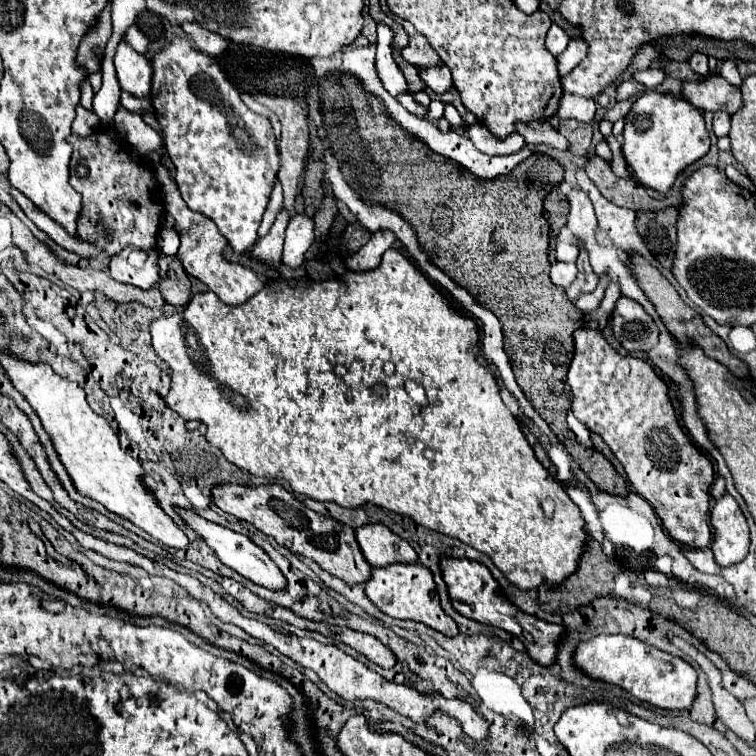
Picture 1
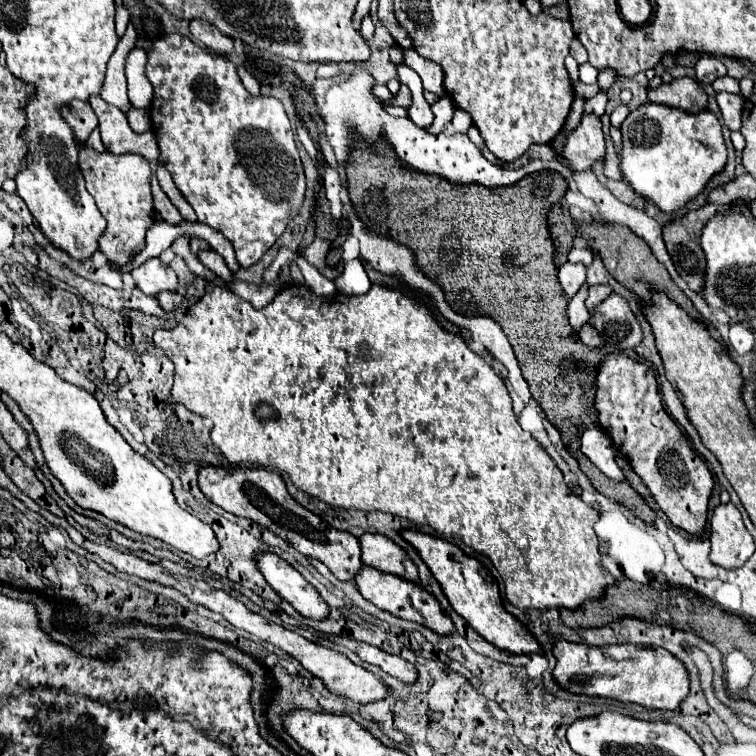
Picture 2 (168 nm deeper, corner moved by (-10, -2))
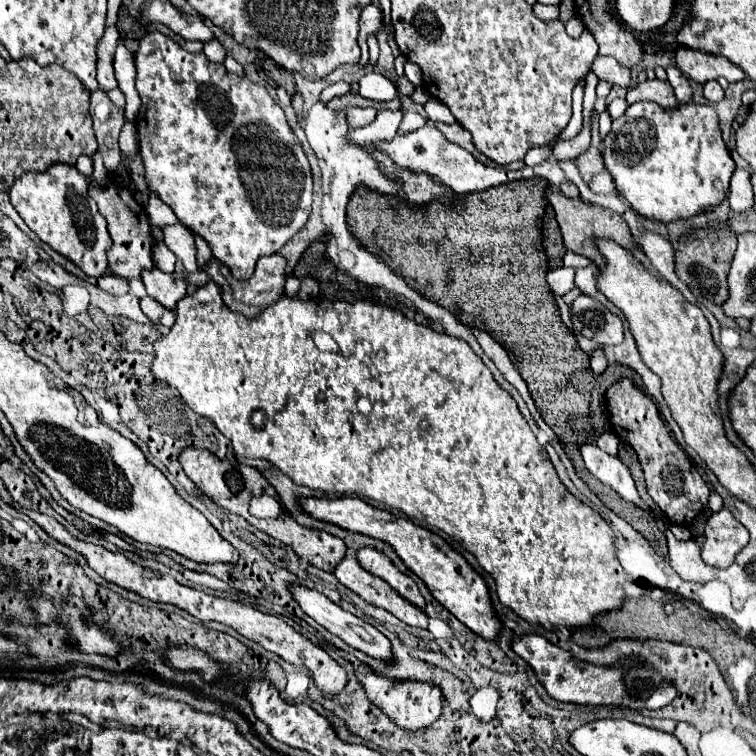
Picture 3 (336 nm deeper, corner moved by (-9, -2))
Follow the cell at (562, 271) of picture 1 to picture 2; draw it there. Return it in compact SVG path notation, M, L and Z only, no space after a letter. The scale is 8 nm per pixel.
M566 262L558 268L558 280L568 298L572 298L584 284L584 272L586 272L584 264L572 264L572 262Z

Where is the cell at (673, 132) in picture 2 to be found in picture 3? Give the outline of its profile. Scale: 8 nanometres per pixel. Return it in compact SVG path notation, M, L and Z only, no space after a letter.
M635 102L625 114L613 120L611 132L603 138L603 162L613 176L617 192L631 204L631 208L649 220L663 224L693 218L715 210L729 190L729 180L735 172L735 162L721 138L717 114L711 106L679 104L675 108L661 108L655 102Z

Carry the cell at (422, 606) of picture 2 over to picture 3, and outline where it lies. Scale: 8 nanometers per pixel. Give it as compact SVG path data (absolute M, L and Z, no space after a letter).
M347 554L335 566L333 574L337 576L337 580L343 586L353 590L365 602L379 606L379 608L385 608L387 612L397 616L401 622L405 622L409 626L419 626L419 628L427 626L425 612L415 608L413 604L409 604L405 598L401 598L385 580L379 580L377 576L363 570L359 560L355 558L355 554Z

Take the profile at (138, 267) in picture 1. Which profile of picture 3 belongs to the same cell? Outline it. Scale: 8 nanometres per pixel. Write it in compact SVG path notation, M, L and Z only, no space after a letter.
M159 268L151 272L143 272L143 284L147 288L147 294L169 310L175 310L177 302L183 296L187 296L185 280L179 280L179 278L175 280L171 274L161 272Z

